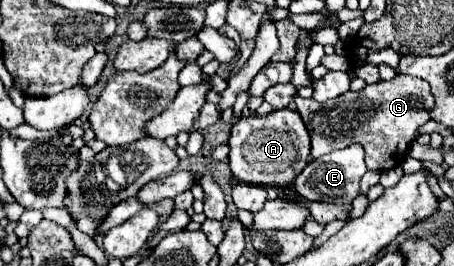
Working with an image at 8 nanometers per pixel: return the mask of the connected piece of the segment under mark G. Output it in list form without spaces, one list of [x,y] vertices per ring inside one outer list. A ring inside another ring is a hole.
[[[396,75],[392,81],[366,85],[362,91],[348,91],[324,105],[302,97],[296,97],[294,105],[310,133],[312,159],[320,159],[330,151],[358,143],[366,151],[366,167],[370,171],[388,171],[402,163],[410,143],[416,139],[418,127],[430,121],[434,97],[428,81],[410,75]]]

